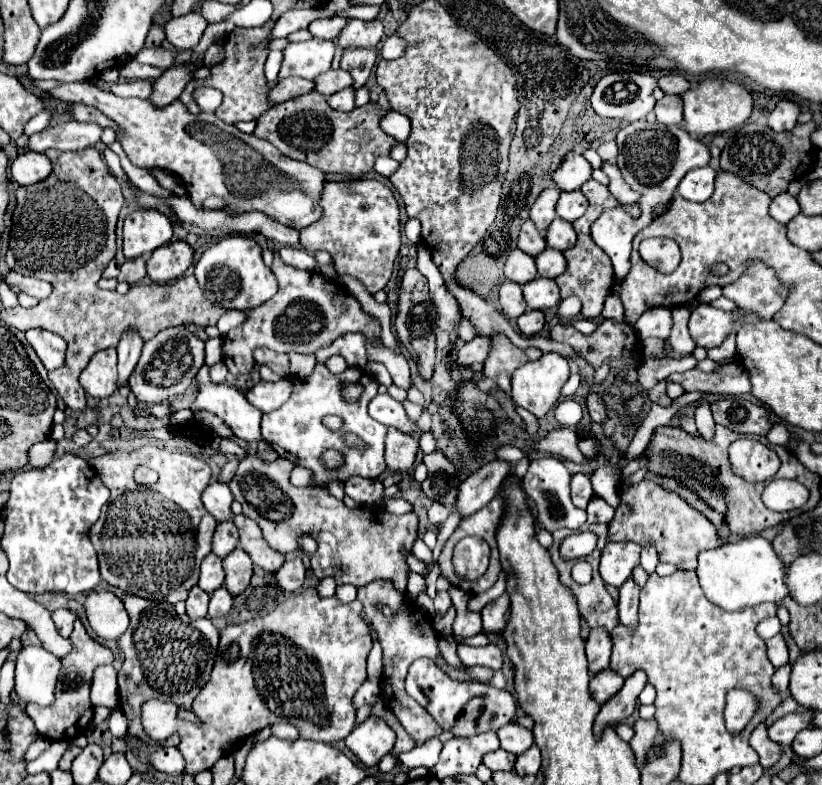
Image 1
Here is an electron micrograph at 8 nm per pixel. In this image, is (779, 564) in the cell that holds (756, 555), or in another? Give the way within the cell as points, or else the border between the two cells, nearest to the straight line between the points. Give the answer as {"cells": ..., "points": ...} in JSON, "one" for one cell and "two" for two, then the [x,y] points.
{"cells":"one","points":[[766,564]]}

